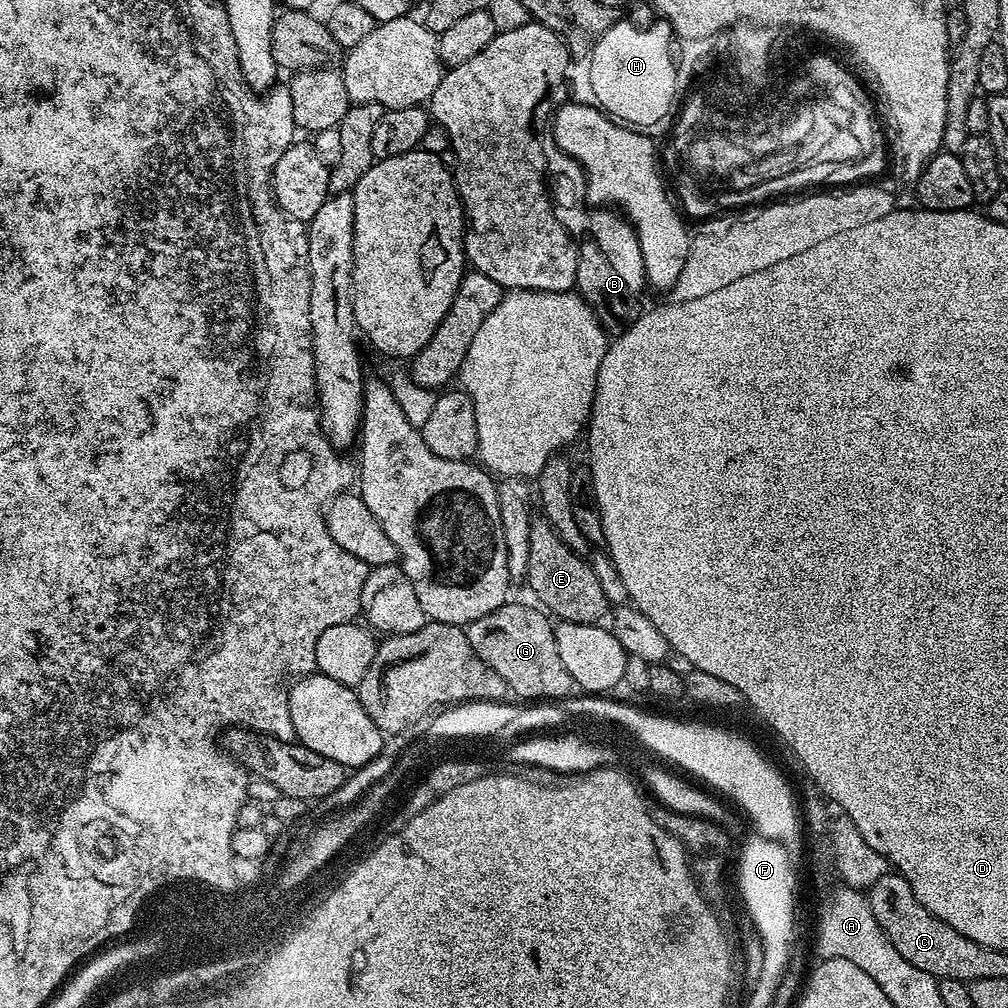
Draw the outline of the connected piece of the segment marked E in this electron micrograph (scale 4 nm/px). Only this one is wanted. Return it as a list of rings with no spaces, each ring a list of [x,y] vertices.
[[[545,520],[532,522],[524,582],[536,596],[535,601],[559,621],[597,623],[602,620],[601,617],[604,612],[607,613],[610,606],[589,561],[572,552]]]

